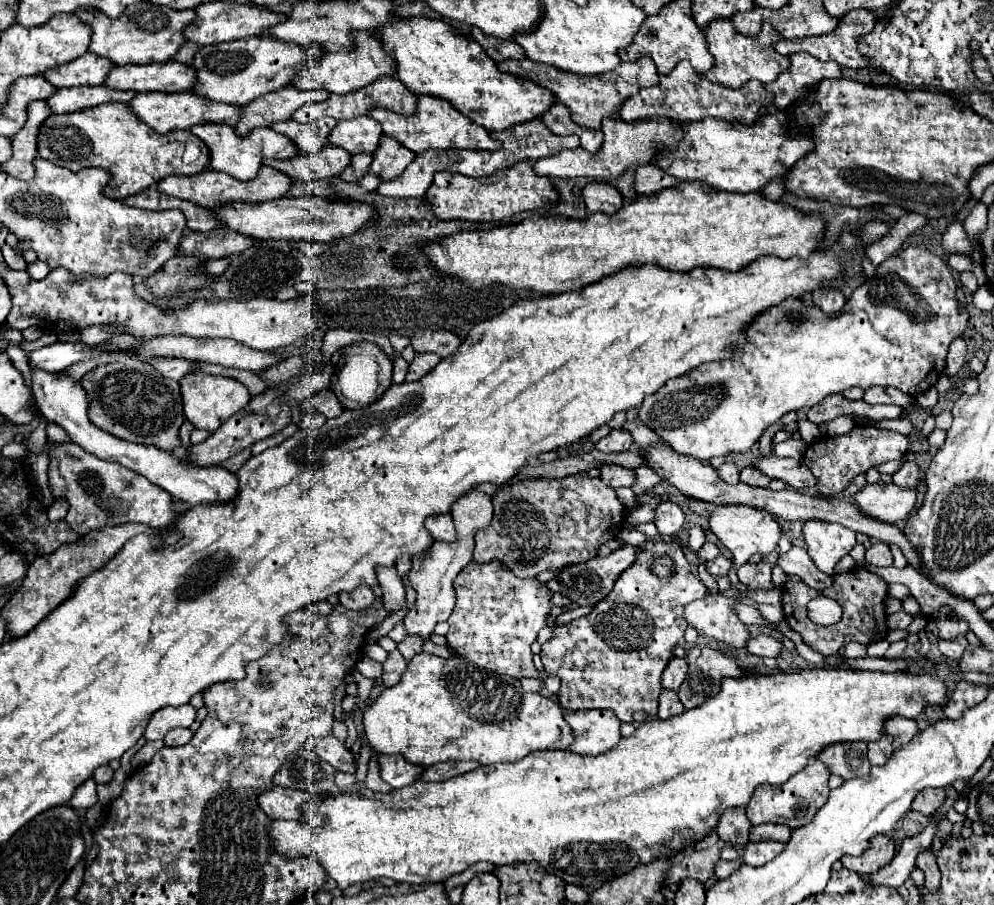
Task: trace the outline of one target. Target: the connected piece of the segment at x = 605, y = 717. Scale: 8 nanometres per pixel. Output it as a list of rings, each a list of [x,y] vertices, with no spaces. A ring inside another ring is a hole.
[[[577,710],[567,712],[565,720],[569,722],[575,742],[569,748],[577,754],[597,756],[619,744],[621,720],[613,710]]]

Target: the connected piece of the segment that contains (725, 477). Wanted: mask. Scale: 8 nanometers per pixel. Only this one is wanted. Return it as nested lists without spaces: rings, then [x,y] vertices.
[[[727,460],[727,462],[723,462],[719,468],[717,468],[717,474],[719,474],[719,478],[725,482],[725,484],[737,484],[739,482],[739,470],[737,470],[737,466],[731,462],[731,460]]]

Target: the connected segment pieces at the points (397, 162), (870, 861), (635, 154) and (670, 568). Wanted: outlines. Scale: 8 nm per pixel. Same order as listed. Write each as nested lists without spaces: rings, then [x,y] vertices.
[[[383,134],[377,150],[373,152],[373,164],[365,178],[361,178],[359,182],[361,188],[367,192],[375,192],[381,182],[399,176],[407,168],[407,164],[413,162],[413,158],[415,154],[411,150],[405,150],[405,146],[401,146],[397,140]]]
[[[873,836],[869,840],[869,848],[859,856],[845,856],[841,858],[843,866],[859,872],[859,874],[873,874],[887,866],[895,856],[895,844],[889,836]]]
[[[603,118],[601,126],[605,140],[599,152],[591,154],[583,148],[561,150],[561,154],[539,158],[533,164],[537,176],[547,178],[575,178],[575,176],[591,176],[591,178],[617,178],[625,168],[635,164],[649,164],[653,160],[655,146],[673,146],[677,138],[681,138],[681,128],[677,122],[669,122],[667,118],[641,118],[637,122],[625,122],[621,118]]]
[[[661,556],[661,558],[653,560],[653,568],[651,570],[653,570],[653,574],[657,578],[667,580],[667,578],[671,578],[675,574],[675,564],[673,564],[673,560],[669,556]]]

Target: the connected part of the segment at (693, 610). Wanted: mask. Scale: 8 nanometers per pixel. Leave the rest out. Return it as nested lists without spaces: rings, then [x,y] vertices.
[[[707,596],[685,604],[683,616],[699,636],[713,638],[727,648],[747,648],[751,632],[739,620],[735,602],[735,596]]]

